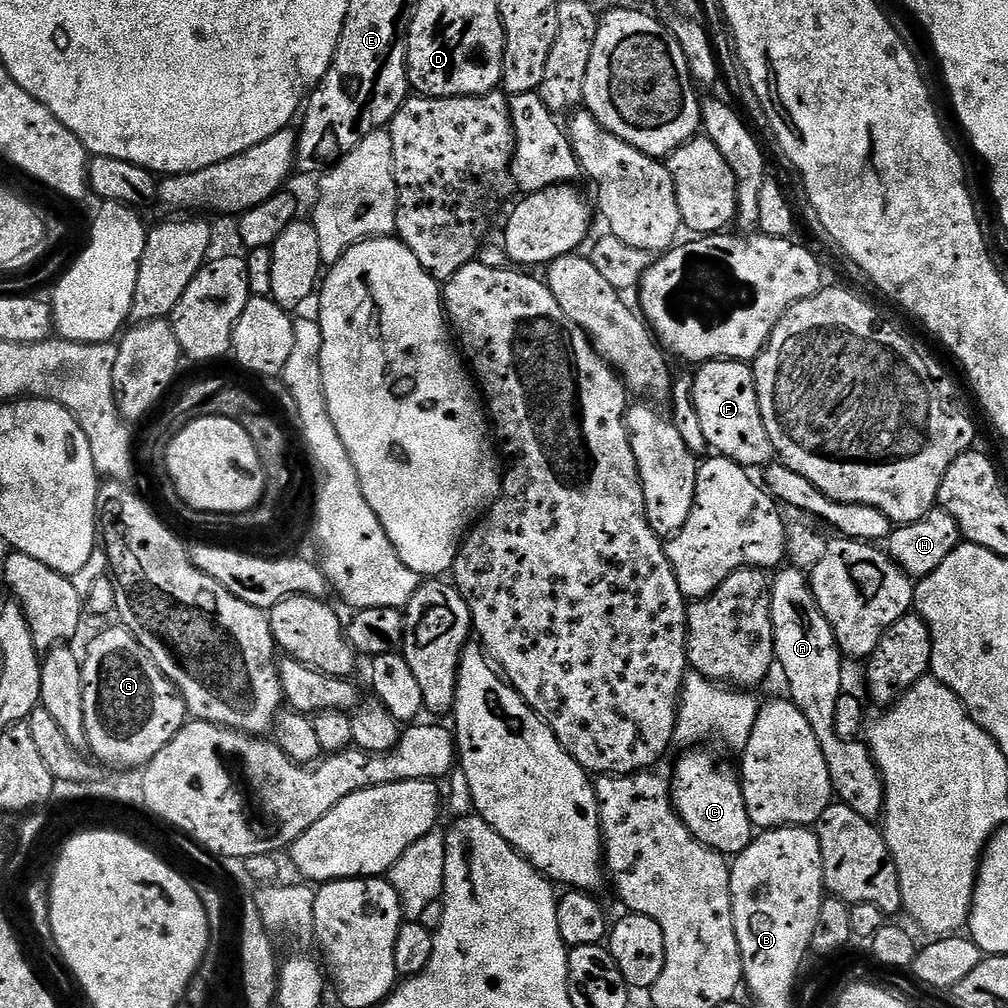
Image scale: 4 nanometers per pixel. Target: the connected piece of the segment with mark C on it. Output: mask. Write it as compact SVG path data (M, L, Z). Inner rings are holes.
M688 750L670 775L672 805L682 822L707 848L713 848L725 857L734 858L754 839L754 825L746 810L746 798L740 785L737 769L712 752Z

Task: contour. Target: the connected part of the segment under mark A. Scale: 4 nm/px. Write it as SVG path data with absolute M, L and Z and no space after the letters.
M784 566L771 577L772 597L770 598L770 622L774 630L774 650L776 651L776 664L778 672L788 679L787 699L791 700L802 714L806 714L806 722L810 722L810 730L814 730L814 738L822 746L822 758L826 758L826 770L830 770L830 782L835 799L841 804L850 806L854 814L876 822L884 814L884 776L876 765L872 756L872 749L867 743L860 740L847 740L838 738L834 730L834 713L838 707L838 698L845 695L844 688L844 663L845 657L836 641L834 630L830 622L822 614L818 602L812 593L812 586L805 569L795 566Z

